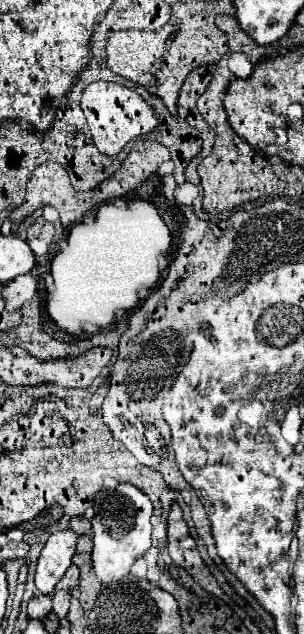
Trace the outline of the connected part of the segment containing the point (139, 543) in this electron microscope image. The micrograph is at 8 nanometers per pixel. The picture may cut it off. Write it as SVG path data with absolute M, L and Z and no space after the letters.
M119 484L113 492L101 492L95 500L93 524L93 568L101 582L119 580L129 574L131 564L151 548L151 500L131 484Z

